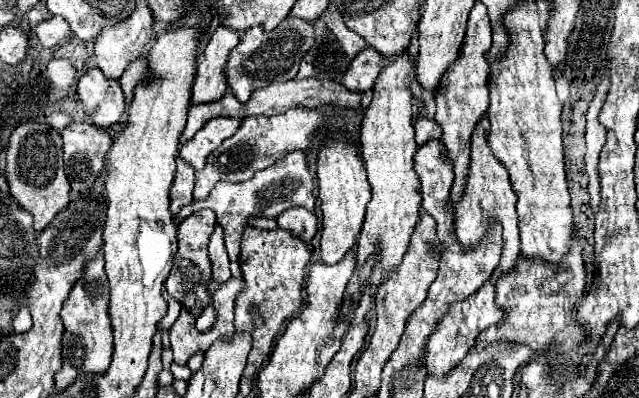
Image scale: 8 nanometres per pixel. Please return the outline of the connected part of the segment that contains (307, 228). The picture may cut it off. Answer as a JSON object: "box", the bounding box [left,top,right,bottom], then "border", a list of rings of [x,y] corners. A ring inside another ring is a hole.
{"box":[276,207,318,241],"border":[[[304,207],[288,209],[288,213],[280,213],[280,217],[276,221],[278,221],[278,227],[294,231],[304,241],[310,241],[318,231],[318,219],[316,219],[314,211],[308,211]]]}

